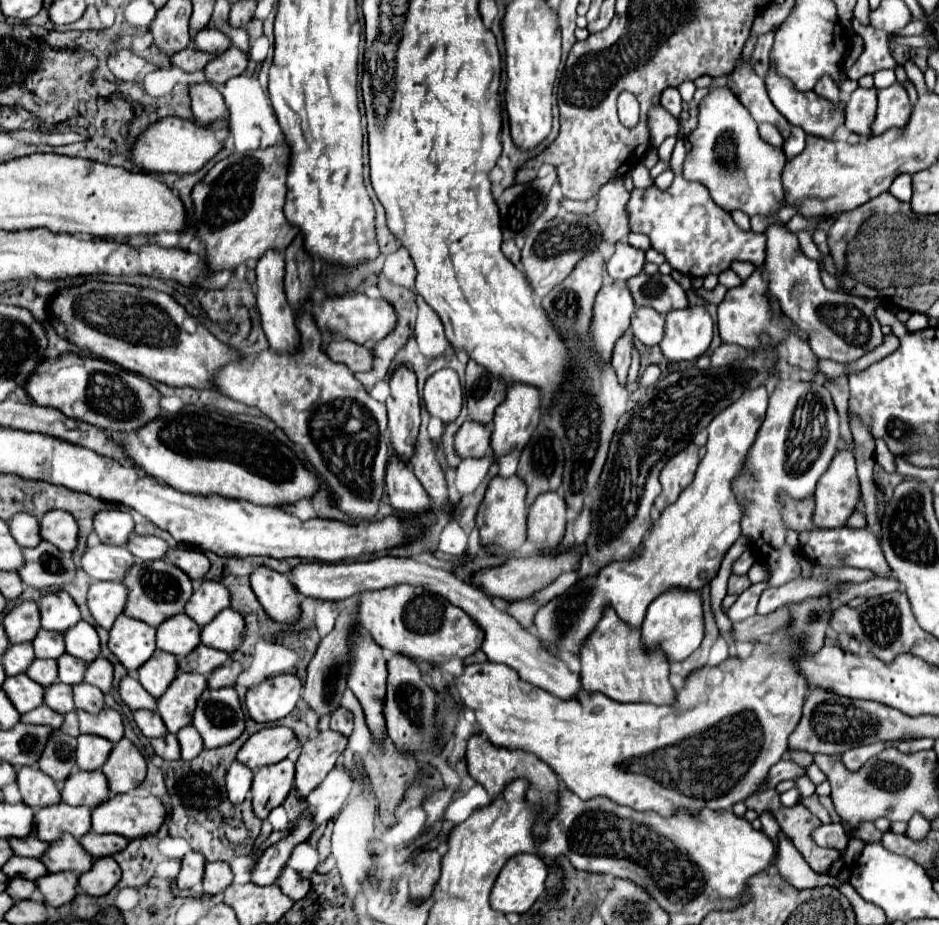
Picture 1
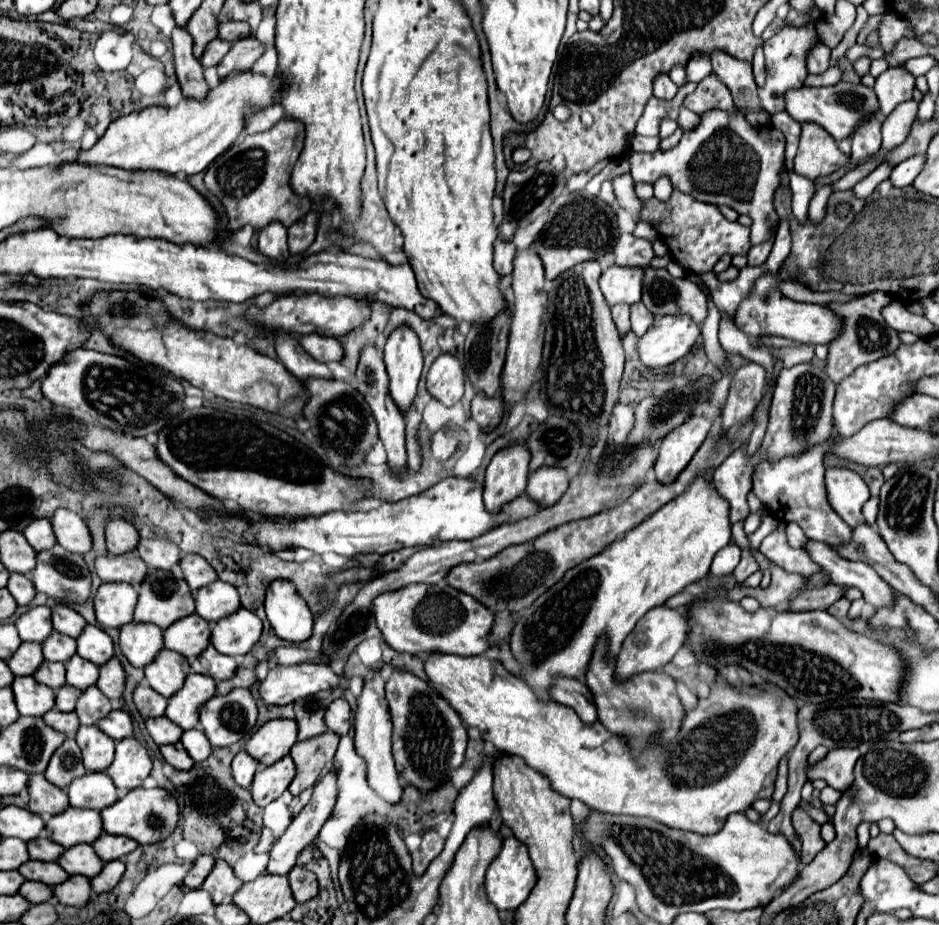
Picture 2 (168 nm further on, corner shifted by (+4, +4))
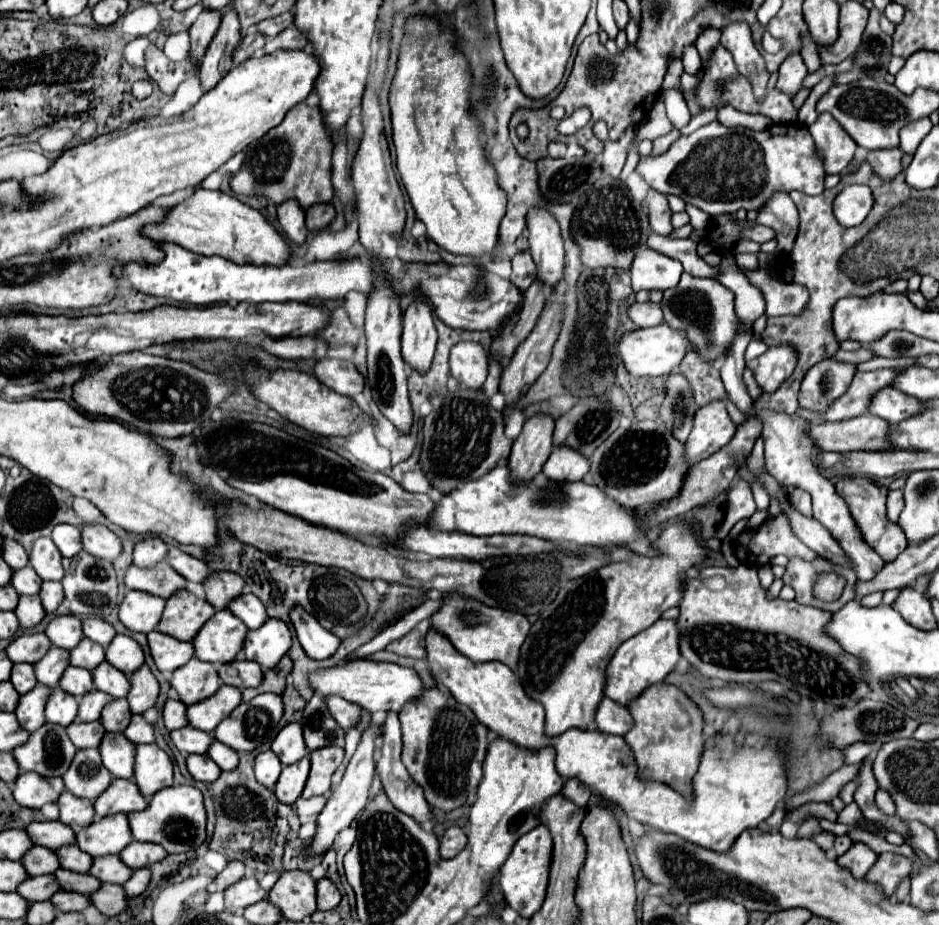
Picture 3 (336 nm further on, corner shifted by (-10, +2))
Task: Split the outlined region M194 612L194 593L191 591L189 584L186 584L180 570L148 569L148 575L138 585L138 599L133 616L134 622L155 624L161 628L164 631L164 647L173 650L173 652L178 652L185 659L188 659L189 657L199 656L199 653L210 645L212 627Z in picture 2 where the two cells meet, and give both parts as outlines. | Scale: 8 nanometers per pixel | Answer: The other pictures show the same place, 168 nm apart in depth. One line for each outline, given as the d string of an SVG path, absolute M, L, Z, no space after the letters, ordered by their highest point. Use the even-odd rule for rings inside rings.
M148 569L148 575L138 585L138 599L133 616L134 622L155 624L165 631L171 624L176 623L176 620L193 615L194 612L194 593L191 591L189 584L186 584L180 570Z
M197 614L184 616L163 632L164 647L185 659L199 656L210 645L211 629L211 625Z

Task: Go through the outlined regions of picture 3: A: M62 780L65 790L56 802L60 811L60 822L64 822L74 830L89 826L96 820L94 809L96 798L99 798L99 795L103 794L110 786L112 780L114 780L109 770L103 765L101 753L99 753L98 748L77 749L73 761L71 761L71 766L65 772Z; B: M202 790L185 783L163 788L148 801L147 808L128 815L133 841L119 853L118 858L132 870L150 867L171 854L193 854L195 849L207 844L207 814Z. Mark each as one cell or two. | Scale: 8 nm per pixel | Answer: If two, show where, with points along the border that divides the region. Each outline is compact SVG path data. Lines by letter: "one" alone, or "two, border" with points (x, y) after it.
A: two, border (65, 789), (77, 797), (83, 797), (93, 802)
B: two, border (134, 840), (158, 843), (168, 854)

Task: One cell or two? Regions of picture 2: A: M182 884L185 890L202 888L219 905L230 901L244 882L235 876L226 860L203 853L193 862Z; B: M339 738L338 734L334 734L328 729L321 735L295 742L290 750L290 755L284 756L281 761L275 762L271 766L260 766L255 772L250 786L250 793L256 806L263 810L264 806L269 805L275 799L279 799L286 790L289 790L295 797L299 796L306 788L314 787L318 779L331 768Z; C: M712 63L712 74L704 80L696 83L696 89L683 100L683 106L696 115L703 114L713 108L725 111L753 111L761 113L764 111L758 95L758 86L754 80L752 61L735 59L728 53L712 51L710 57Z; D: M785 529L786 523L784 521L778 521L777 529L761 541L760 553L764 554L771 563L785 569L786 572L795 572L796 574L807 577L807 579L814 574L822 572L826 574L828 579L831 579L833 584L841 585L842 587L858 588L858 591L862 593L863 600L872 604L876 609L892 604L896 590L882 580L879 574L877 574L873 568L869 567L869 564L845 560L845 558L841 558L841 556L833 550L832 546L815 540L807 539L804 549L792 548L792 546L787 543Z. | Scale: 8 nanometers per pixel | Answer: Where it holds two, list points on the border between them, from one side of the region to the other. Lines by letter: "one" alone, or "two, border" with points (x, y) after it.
A: two, border (215, 858), (211, 871), (204, 878), (200, 887)
B: two, border (290, 754), (290, 758), (295, 766), (295, 772), (287, 787), (288, 789)
C: two, border (712, 73), (728, 89), (736, 108)
D: two, border (804, 548), (813, 560), (824, 572)

